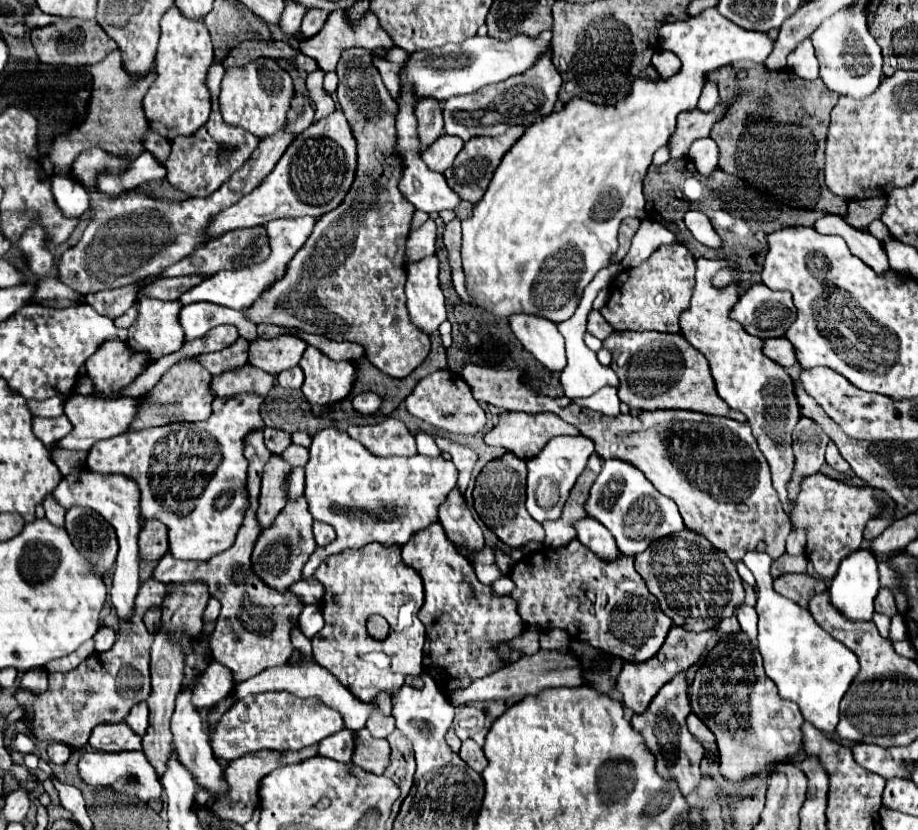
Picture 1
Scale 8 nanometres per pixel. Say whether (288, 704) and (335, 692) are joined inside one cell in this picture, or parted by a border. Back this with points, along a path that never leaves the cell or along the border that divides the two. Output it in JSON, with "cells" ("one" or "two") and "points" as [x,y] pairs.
{"cells":"two","points":[[250,695],[262,692],[286,691],[303,699],[317,698],[323,701],[327,707],[340,713],[342,720],[345,722],[345,728]]}

